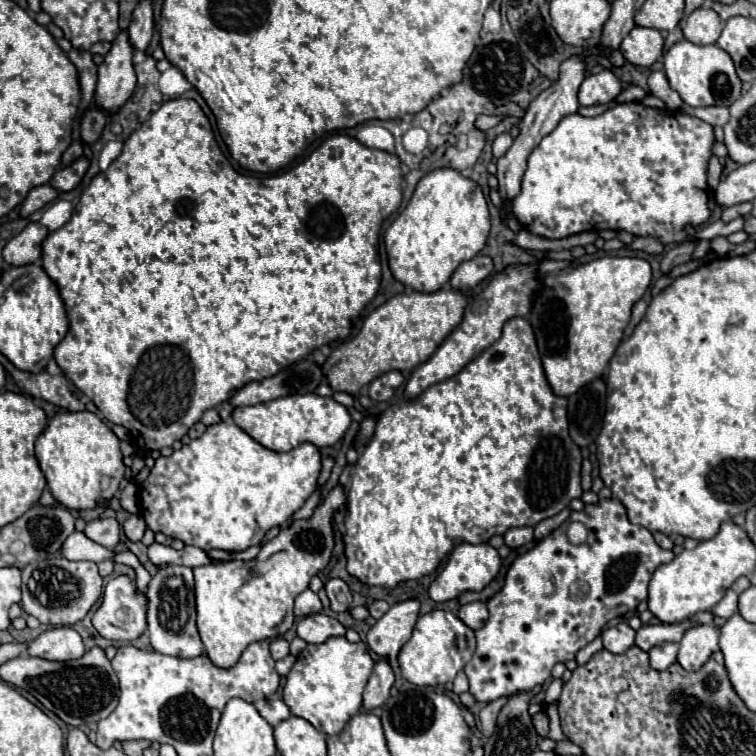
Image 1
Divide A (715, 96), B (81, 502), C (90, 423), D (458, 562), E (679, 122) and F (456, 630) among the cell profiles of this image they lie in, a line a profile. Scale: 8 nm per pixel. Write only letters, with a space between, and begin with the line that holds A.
A
B C
D
E
F

